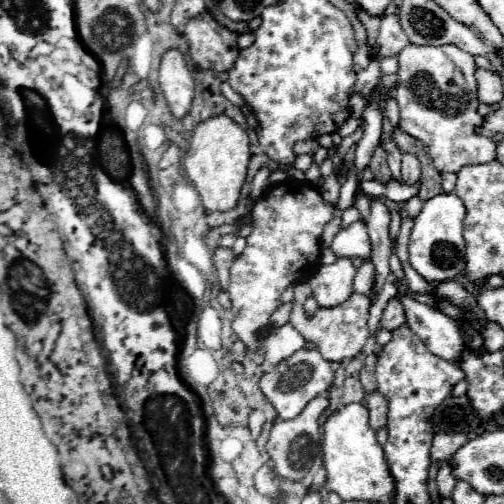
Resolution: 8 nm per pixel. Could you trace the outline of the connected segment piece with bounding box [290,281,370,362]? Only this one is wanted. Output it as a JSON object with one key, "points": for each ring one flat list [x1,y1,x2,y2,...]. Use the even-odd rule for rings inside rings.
{"points":[[298,281,294,287,294,310,290,314,290,324,306,338,310,340,320,354,328,362,342,362,344,358,352,358,362,352,366,340,368,340,368,308,370,308,370,298,362,294,352,294,344,304,334,306,334,308,320,308,312,318,306,316,303,301,311,295,311,288,307,282]]}

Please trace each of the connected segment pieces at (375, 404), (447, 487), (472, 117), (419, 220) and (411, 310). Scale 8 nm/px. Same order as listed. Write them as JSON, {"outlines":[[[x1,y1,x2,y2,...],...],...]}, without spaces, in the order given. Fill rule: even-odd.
{"outlines":[[[372,392,368,396,368,410,370,410,370,428,378,432,386,426,386,414,388,414,388,402,380,392]],[[442,462,440,464,440,470,438,470,438,476,436,476,436,484,438,484,438,492,442,498,450,498,454,486,456,486,456,478,452,476,452,466]],[[408,44,402,52,400,52,400,72,398,72,398,90,396,90,396,102,398,102,398,106,400,106,400,128,406,132,406,134,410,134,412,138,416,138,416,140,422,140,426,146,428,146,428,154,430,154,430,158,434,160,434,166,436,166,436,170,438,172,458,172,462,166,466,166,466,164,486,164,486,162,490,162,490,160,494,160,496,158,496,144,498,144,498,140,502,140,502,136,498,136,498,138,486,138,486,136,480,136,480,134,476,134,474,132,474,128,478,126,478,124,482,124,482,116,478,116,478,112,476,112,476,108,478,108,478,98,476,98,476,78,474,78,474,70,476,70,476,66,474,66,474,60,472,60,472,56,468,54,468,52,462,52,460,48,454,48,454,46,450,46,450,44,446,44,446,46,416,46,416,44]],[[438,194,424,202,422,212,414,218,414,226,410,232,410,266,426,280,426,282,448,282,454,280,466,266,466,248,462,236,462,222,466,216,466,208,462,200,454,194]],[[410,290,404,294,398,294,396,298,404,306,406,324,414,330,414,334,426,344,426,348,432,354,450,362,456,362,458,358,462,358,464,338,448,316,418,302]]]}

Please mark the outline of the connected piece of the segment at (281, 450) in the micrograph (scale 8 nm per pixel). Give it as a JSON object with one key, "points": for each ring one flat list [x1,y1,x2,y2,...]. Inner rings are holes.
{"points":[[314,398,312,402,306,404,306,408,292,420,276,420,274,428,270,432,270,438,266,442,266,450,270,454,272,466,276,476,300,482,308,468,312,466,314,458,320,452,320,424,318,418,320,414,328,408,328,398]]}

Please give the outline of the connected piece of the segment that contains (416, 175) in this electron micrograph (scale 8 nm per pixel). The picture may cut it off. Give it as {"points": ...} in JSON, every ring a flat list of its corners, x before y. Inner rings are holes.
{"points":[[404,154,400,172,402,172,402,176,400,176,402,184,416,184,420,180,420,162,418,162,418,158,412,156,412,154]]}

